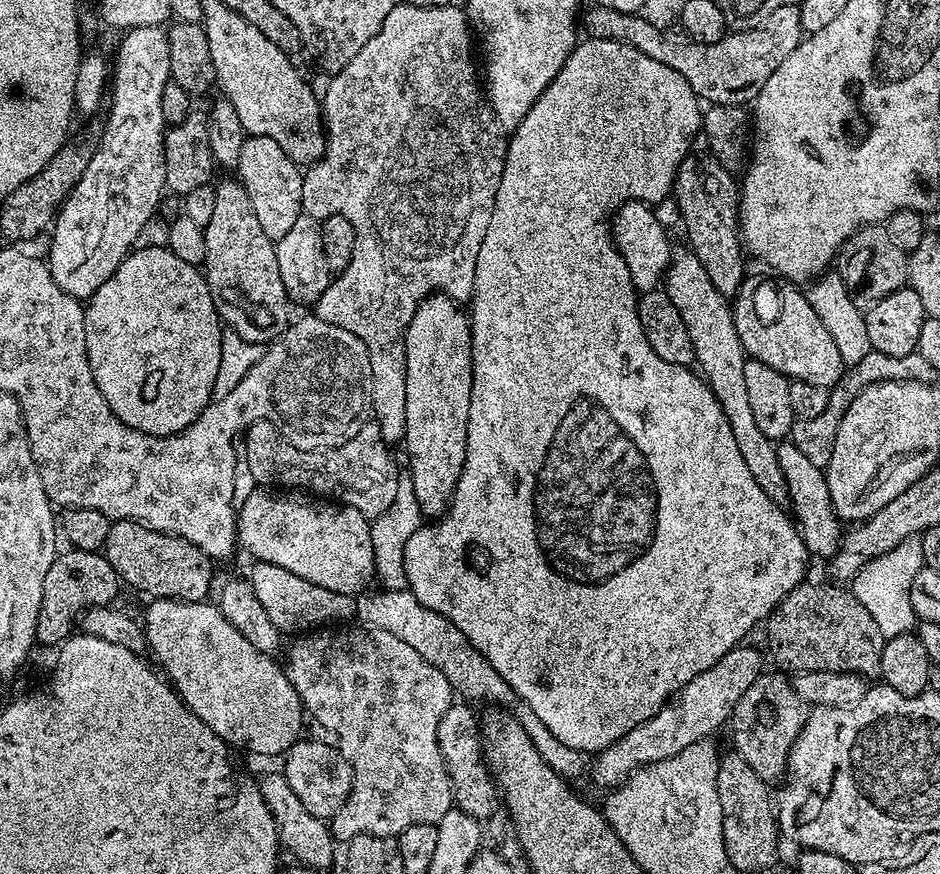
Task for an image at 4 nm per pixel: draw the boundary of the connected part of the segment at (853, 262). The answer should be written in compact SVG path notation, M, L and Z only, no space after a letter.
M882 226L860 228L855 232L836 253L834 272L842 278L854 306L861 310L874 307L882 298L890 298L890 294L909 283L908 256L890 243Z

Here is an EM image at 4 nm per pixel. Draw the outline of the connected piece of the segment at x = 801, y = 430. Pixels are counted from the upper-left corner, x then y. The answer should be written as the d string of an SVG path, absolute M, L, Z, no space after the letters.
M868 351L862 358L862 362L851 365L841 375L834 387L828 389L828 401L826 402L826 410L822 410L822 414L818 414L818 418L810 418L793 423L790 433L790 442L802 454L806 461L812 463L818 469L825 469L830 462L830 454L834 450L834 438L838 434L838 426L842 422L842 418L846 414L846 410L850 406L850 402L854 402L854 398L858 398L858 394L862 390L862 386L870 384L878 384L885 380L907 381L910 374L908 372L921 371L922 365L919 359L908 358L905 360L892 360L888 356L884 356L880 352Z

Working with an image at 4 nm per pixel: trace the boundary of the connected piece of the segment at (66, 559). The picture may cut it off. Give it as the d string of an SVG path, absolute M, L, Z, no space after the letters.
M61 551L42 582L42 610L38 610L36 644L59 646L73 635L72 623L79 621L90 608L106 608L122 588L114 566L100 552Z

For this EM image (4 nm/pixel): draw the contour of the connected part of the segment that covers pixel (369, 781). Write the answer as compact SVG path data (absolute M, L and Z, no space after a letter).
M371 629L365 630L366 632L340 631L344 630L317 630L311 634L297 635L293 639L296 641L293 642L292 649L288 652L288 664L286 663L288 680L294 686L301 704L304 705L305 713L311 719L313 716L322 727L329 728L336 735L334 747L352 771L350 794L342 806L342 810L338 810L338 814L334 814L330 821L332 839L336 842L340 842L340 840L341 842L347 842L359 836L391 836L396 838L399 837L402 830L406 830L410 826L418 826L419 824L437 825L443 815L454 808L452 783L448 778L448 772L444 769L444 759L438 750L436 742L438 722L442 718L442 714L446 714L446 710L452 707L454 703L453 688L450 682L442 676L441 670L436 670L429 663L422 662L421 658L418 658L418 654L410 646L406 646L404 642L392 634L388 634L385 630Z

